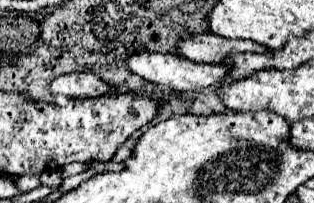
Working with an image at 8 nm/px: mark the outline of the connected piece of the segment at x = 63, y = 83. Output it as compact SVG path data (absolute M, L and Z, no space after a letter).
M69 72L51 82L53 96L63 94L67 98L103 96L107 90L109 90L109 84L95 82L95 74L91 72Z

